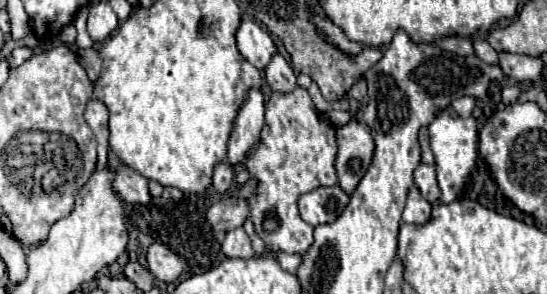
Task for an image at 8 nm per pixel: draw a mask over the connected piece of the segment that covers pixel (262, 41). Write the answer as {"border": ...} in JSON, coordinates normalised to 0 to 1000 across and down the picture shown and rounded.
{"border":[[[448,65],[433,105],[433,160],[441,187],[473,241],[481,241],[492,221],[495,194],[506,180],[492,105],[455,65]]]}

